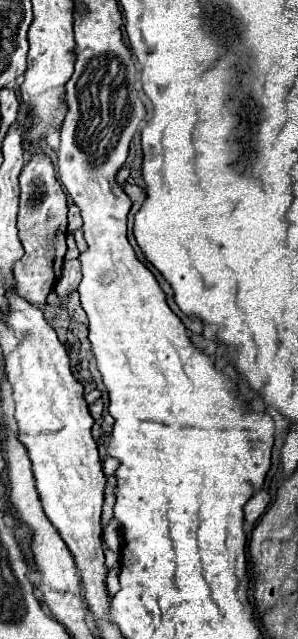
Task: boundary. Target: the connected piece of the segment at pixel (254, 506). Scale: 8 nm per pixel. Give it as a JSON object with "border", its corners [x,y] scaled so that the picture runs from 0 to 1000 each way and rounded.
{"border":[[[889,767],[862,770],[862,773],[829,786],[829,792],[822,792],[822,823],[829,823],[829,829],[842,829],[842,826],[856,823],[856,817],[876,811],[876,804],[896,798],[903,786],[909,786],[909,776],[903,776]]]}

